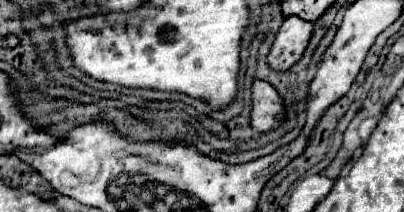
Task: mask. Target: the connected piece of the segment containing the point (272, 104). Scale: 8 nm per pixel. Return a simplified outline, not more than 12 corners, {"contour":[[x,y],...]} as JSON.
{"contour":[[253,82],[251,126],[271,132],[285,120],[285,102],[263,82]]}

